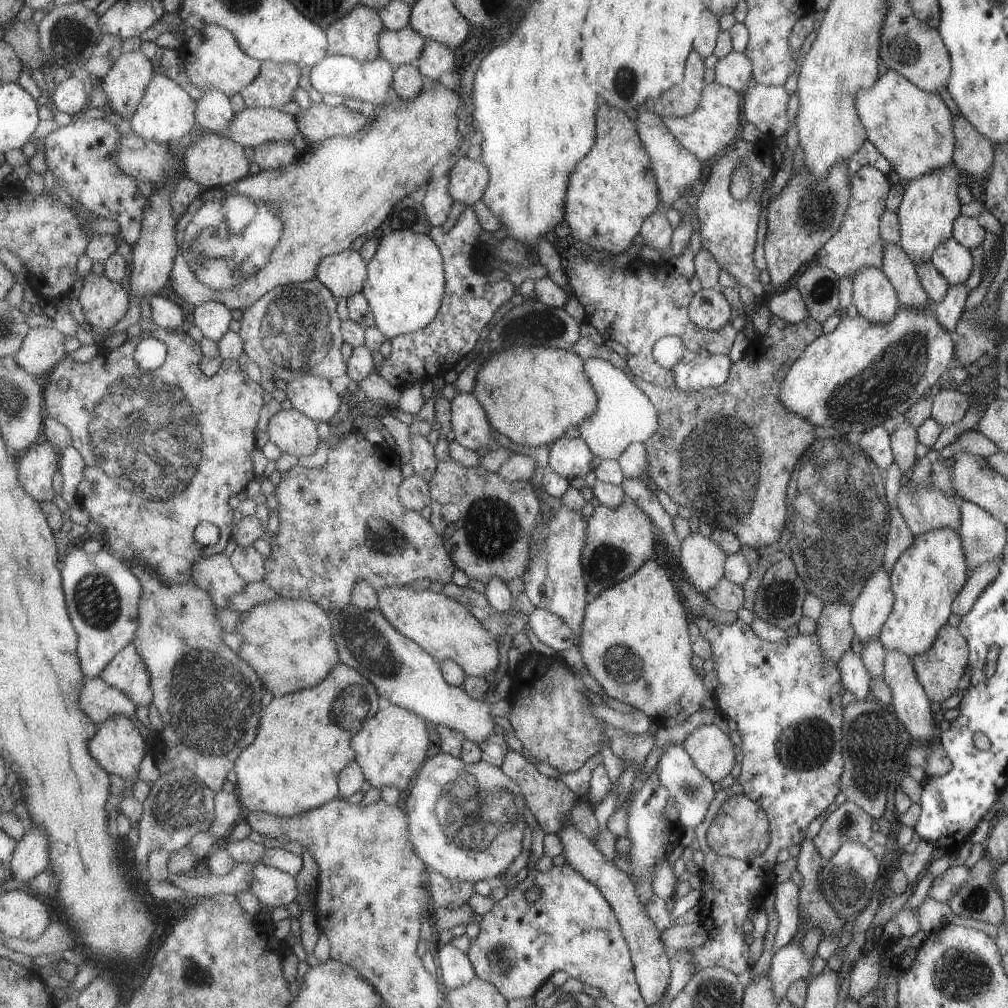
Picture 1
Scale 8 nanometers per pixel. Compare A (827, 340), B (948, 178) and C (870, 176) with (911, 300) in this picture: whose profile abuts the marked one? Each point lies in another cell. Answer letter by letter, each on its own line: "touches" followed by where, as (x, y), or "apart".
A: touches (915, 307)
B: touches (905, 252)
C: touches (881, 255)

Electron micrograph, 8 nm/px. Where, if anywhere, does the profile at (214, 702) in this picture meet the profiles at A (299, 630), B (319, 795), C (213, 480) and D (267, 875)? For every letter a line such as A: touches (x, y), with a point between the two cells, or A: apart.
A: touches (252, 667)
B: touches (250, 743)
C: touches (157, 571)
D: apart

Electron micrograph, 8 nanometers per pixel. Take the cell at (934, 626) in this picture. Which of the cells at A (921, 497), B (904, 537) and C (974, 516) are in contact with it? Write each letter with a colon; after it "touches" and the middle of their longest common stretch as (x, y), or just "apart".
A: touches (935, 528)
B: touches (900, 553)
C: touches (962, 549)

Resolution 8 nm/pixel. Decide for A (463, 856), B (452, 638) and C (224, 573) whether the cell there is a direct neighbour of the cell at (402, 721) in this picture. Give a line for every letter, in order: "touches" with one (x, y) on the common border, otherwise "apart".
A: touches (419, 769)
B: apart
C: apart

